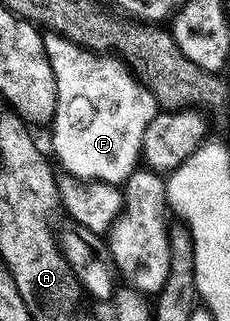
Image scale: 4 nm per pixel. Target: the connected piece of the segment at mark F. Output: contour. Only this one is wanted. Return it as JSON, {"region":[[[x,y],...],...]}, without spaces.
{"region":[[[50,31],[43,33],[43,46],[57,83],[55,118],[49,123],[56,159],[70,176],[122,186],[140,164],[145,127],[157,112],[155,96],[118,56],[82,49]]]}

